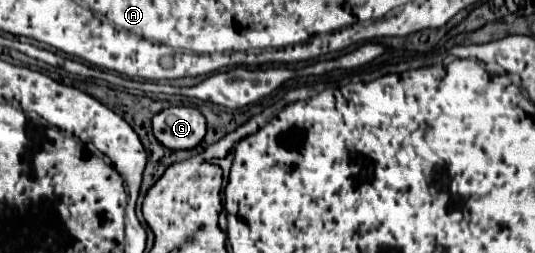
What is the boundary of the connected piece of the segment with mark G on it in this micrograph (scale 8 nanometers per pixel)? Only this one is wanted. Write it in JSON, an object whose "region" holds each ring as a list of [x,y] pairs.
{"region":[[[171,107],[153,117],[155,139],[169,149],[193,149],[205,137],[205,117],[193,107]]]}

